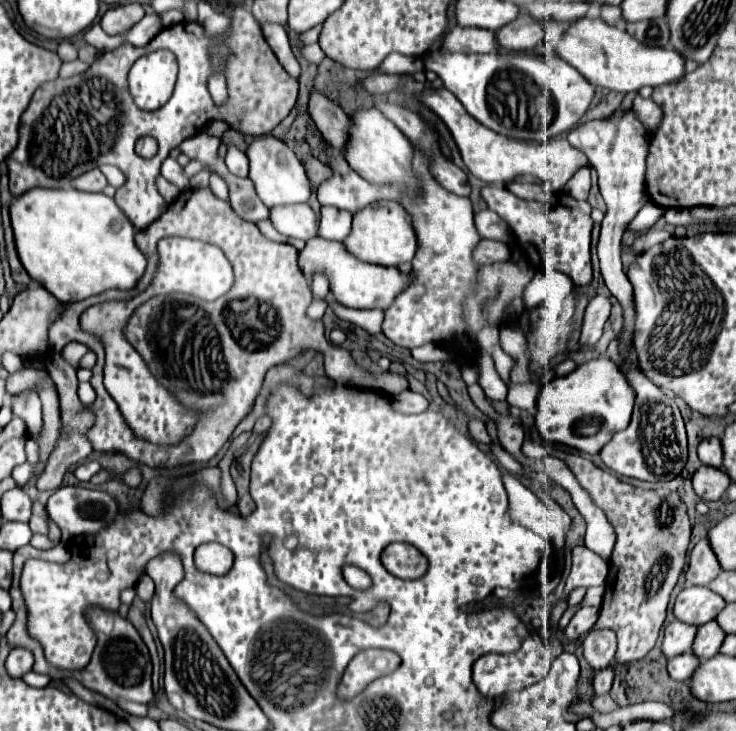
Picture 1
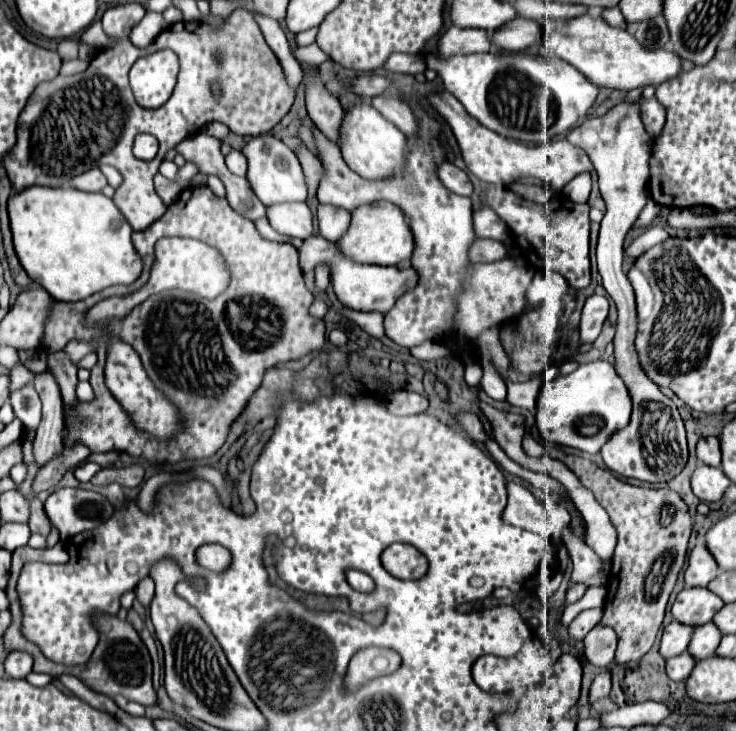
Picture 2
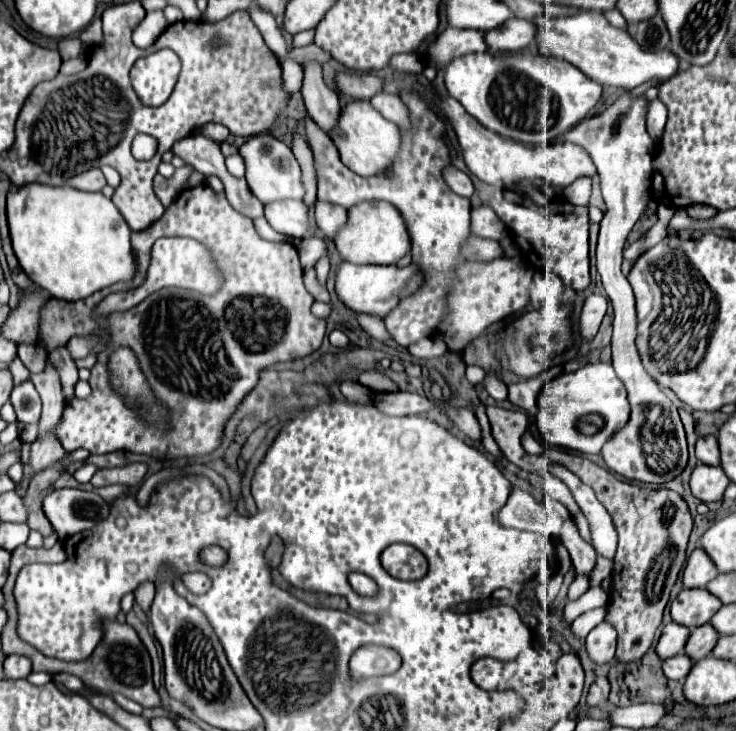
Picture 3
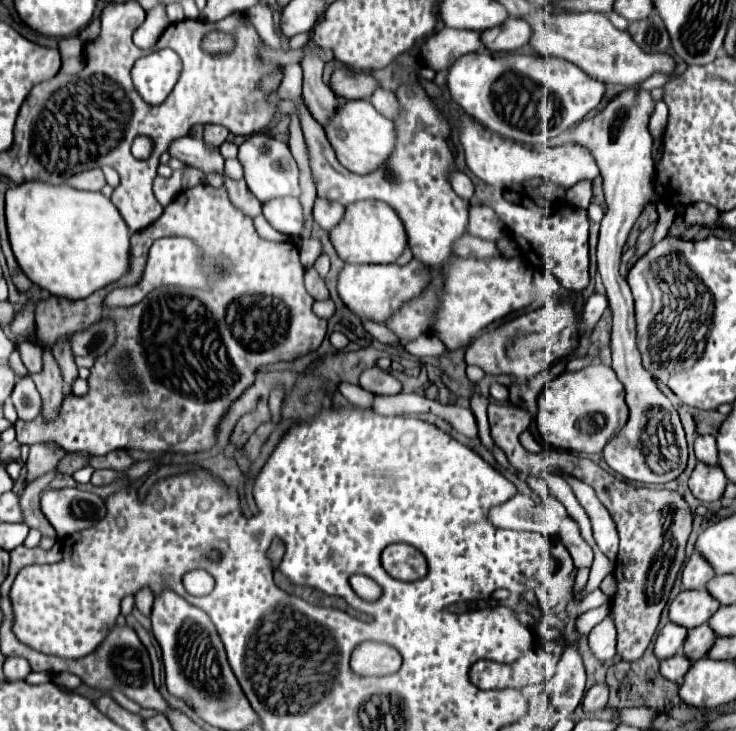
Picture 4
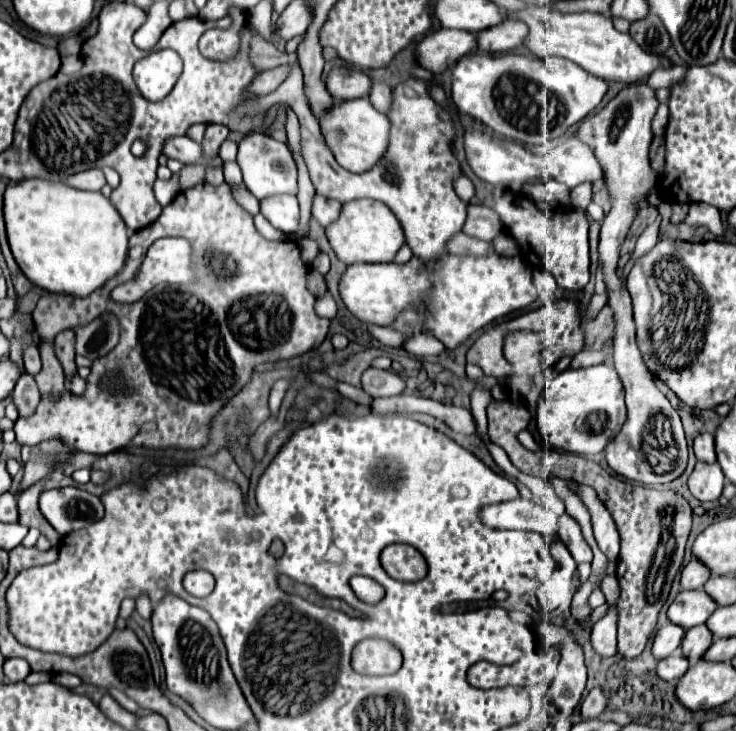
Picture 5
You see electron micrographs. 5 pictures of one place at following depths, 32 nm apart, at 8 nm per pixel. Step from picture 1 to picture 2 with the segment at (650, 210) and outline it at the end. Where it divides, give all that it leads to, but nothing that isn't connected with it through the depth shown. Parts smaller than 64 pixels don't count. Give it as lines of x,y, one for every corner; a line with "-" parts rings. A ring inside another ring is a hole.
648,200
648,204
644,206
644,210
640,212
640,216
634,222
634,228
648,228
656,218
660,216
660,206
654,200

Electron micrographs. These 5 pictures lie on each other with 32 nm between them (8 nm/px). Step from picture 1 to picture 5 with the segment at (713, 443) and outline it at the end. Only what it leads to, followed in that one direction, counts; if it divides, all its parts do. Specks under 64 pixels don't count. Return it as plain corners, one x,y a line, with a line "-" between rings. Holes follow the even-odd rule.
700,434
694,440
694,454
702,462
716,462
716,450
714,450
714,436
712,434

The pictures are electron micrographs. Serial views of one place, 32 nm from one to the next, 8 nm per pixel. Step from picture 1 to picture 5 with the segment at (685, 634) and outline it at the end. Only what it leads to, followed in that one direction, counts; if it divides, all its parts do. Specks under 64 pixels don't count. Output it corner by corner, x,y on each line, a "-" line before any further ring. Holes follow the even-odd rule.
668,622
666,626
662,626
656,636
654,636
654,644
652,644
652,654
662,660
662,658
668,658
672,656
672,652
676,654
678,648
682,646
682,640
684,640
684,634
686,630

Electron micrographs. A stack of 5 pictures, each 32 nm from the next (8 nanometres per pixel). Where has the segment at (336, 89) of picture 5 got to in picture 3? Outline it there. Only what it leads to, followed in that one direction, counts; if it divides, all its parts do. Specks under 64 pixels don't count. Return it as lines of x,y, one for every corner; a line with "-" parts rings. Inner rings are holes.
338,74
336,82
344,94
360,100
370,100
384,90
384,80
374,74

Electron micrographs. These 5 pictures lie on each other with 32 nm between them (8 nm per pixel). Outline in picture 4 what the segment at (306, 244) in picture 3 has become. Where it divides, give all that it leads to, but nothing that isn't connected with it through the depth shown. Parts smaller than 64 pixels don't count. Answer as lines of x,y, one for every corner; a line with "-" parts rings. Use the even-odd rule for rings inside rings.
302,238
298,242
298,250
300,250
300,262
304,268
312,268
316,258
322,254
322,242
316,238

